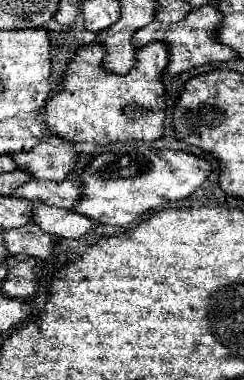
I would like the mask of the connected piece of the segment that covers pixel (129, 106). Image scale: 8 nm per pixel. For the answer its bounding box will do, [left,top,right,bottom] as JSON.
[46,41,168,143]

